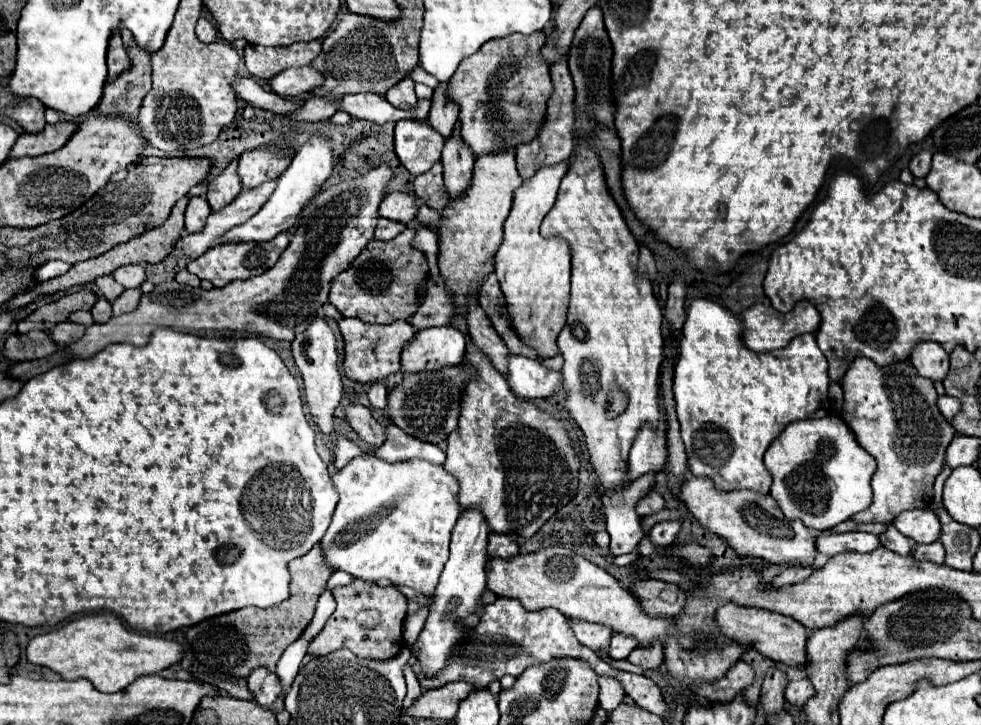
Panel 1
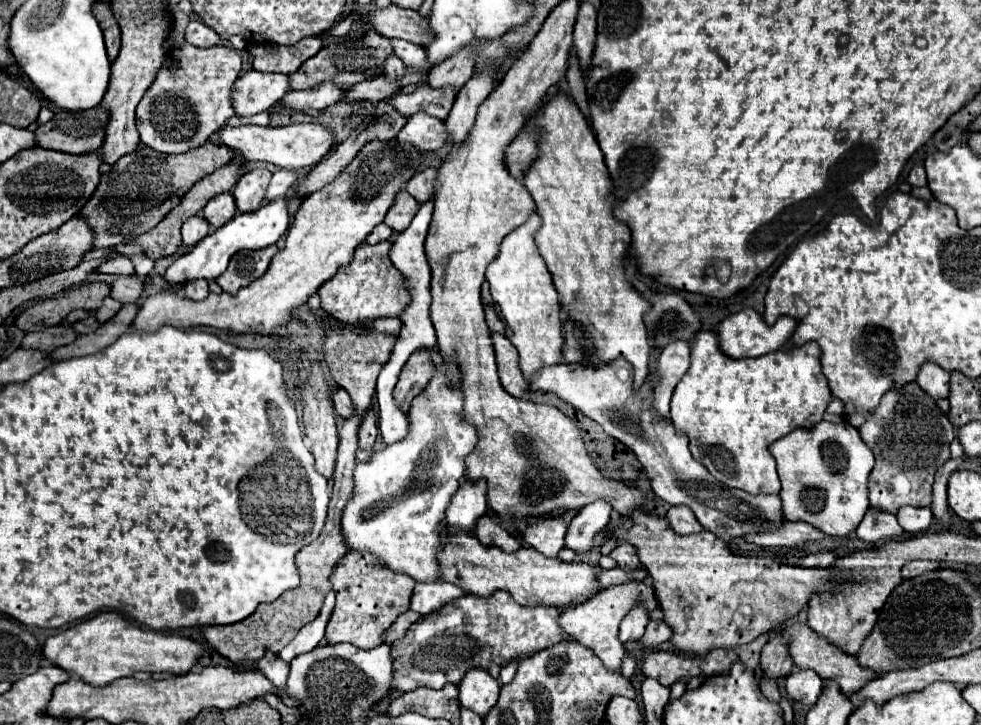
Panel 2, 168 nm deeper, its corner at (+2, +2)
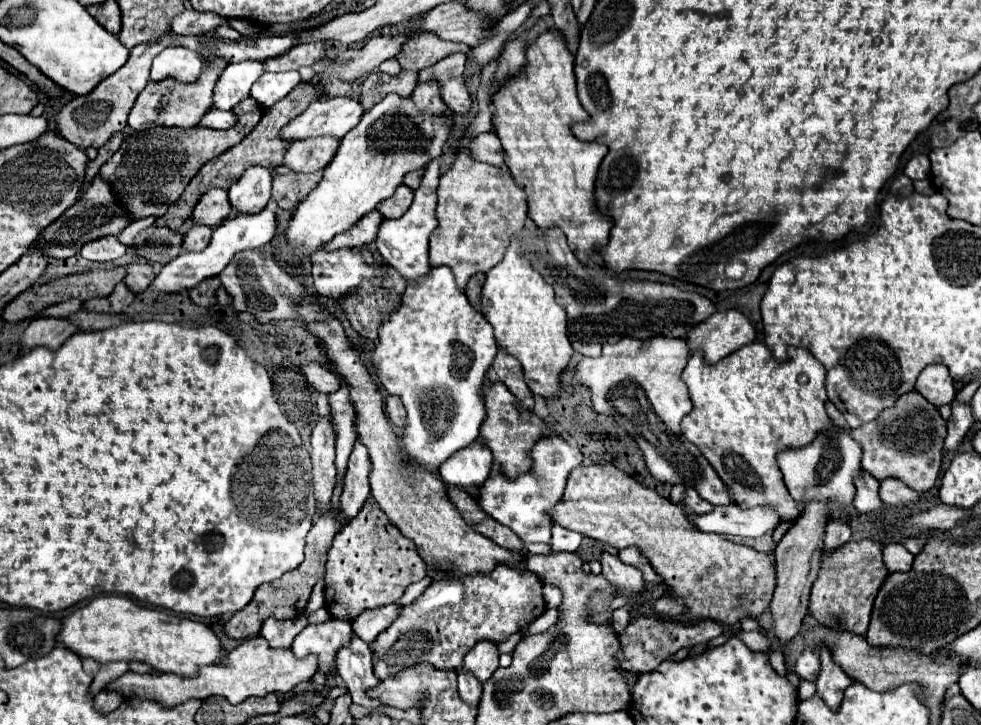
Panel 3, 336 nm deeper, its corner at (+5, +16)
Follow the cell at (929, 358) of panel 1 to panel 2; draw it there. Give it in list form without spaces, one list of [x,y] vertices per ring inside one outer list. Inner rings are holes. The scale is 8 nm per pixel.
[[[925,362],[921,366],[921,372],[917,376],[917,384],[933,398],[933,400],[939,400],[939,398],[947,398],[949,396],[949,374],[933,364],[933,362]]]

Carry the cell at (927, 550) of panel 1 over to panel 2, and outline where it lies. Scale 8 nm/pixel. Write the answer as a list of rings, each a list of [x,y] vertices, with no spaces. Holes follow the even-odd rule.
[[[913,560],[913,562],[907,562],[903,568],[901,568],[901,574],[905,580],[911,580],[911,578],[917,578],[925,572],[931,572],[931,570],[937,570],[941,564],[939,562],[933,562],[933,560]]]

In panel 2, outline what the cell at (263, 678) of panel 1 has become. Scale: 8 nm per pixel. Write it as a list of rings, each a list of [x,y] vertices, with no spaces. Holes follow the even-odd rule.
[[[267,650],[265,652],[265,656],[257,662],[257,668],[277,686],[277,690],[279,690],[279,698],[287,704],[287,694],[285,694],[285,690],[287,690],[287,674],[289,674],[289,664],[285,664],[285,662],[281,662],[281,658],[275,654],[275,652],[271,652],[271,650]]]

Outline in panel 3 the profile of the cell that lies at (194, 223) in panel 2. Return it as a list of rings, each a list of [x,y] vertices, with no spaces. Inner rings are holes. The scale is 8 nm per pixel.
[[[192,224],[192,226],[186,230],[186,236],[184,236],[182,248],[184,248],[184,250],[200,252],[200,250],[202,250],[202,248],[206,248],[206,244],[210,242],[210,232],[212,232],[212,228],[210,228],[210,226]]]

